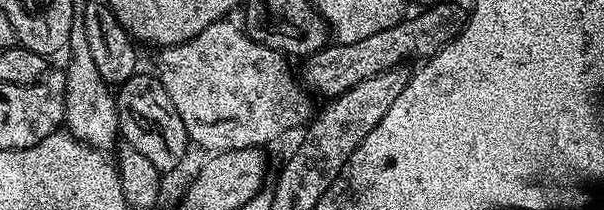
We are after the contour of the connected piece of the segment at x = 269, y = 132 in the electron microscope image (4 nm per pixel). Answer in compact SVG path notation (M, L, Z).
M222 20L211 24L207 28L203 28L203 32L199 32L199 36L195 36L183 44L164 47L164 49L158 53L161 55L157 58L155 77L161 81L163 88L167 88L167 96L171 96L171 104L175 104L175 112L179 112L179 117L181 117L183 124L187 128L190 143L197 145L198 142L198 144L205 149L205 152L251 148L252 146L268 147L268 142L273 142L276 138L283 137L285 130L293 130L296 126L298 126L298 128L304 127L315 114L315 106L309 103L310 95L307 93L306 87L299 81L295 70L289 67L290 59L277 50L272 50L263 44L259 44L255 40L251 40L238 23L236 26L235 23L229 21L233 20Z

